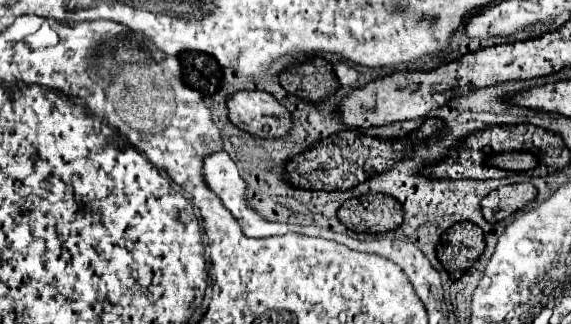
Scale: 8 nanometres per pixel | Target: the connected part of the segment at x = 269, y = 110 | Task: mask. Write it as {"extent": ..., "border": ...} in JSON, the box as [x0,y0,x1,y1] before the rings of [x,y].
{"extent":[227,92,291,138],"border":[[[237,92],[227,106],[229,120],[257,138],[283,138],[291,130],[291,112],[269,92]]]}

